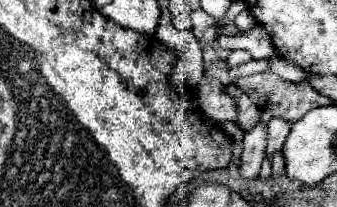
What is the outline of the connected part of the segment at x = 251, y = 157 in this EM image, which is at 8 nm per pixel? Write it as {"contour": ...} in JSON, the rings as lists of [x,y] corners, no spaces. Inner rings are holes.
{"contour":[[[256,124],[244,134],[242,156],[240,156],[240,176],[244,180],[256,180],[260,174],[260,164],[266,158],[266,126]]]}

